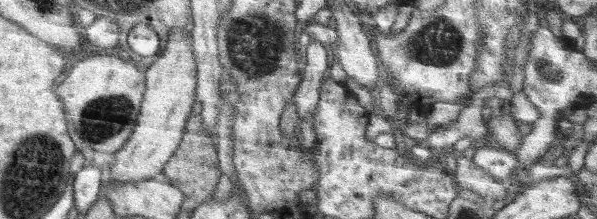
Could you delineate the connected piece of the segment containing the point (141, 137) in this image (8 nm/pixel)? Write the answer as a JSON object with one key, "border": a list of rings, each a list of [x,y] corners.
{"border":[[[181,28],[173,29],[171,39],[161,55],[144,72],[147,76],[147,93],[140,107],[139,121],[128,143],[116,151],[115,159],[109,164],[104,179],[109,182],[140,182],[161,177],[162,170],[183,141],[185,123],[195,103],[195,89],[198,87],[198,69],[195,69],[195,52],[192,36]]]}

